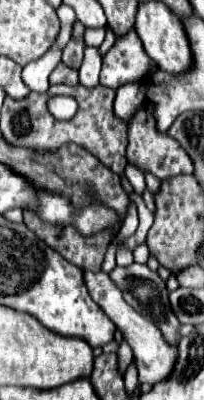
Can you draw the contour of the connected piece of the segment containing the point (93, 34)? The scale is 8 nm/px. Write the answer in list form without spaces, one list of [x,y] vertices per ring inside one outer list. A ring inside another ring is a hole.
[[[87,28],[83,38],[85,38],[87,46],[101,46],[101,42],[105,38],[105,28]]]

